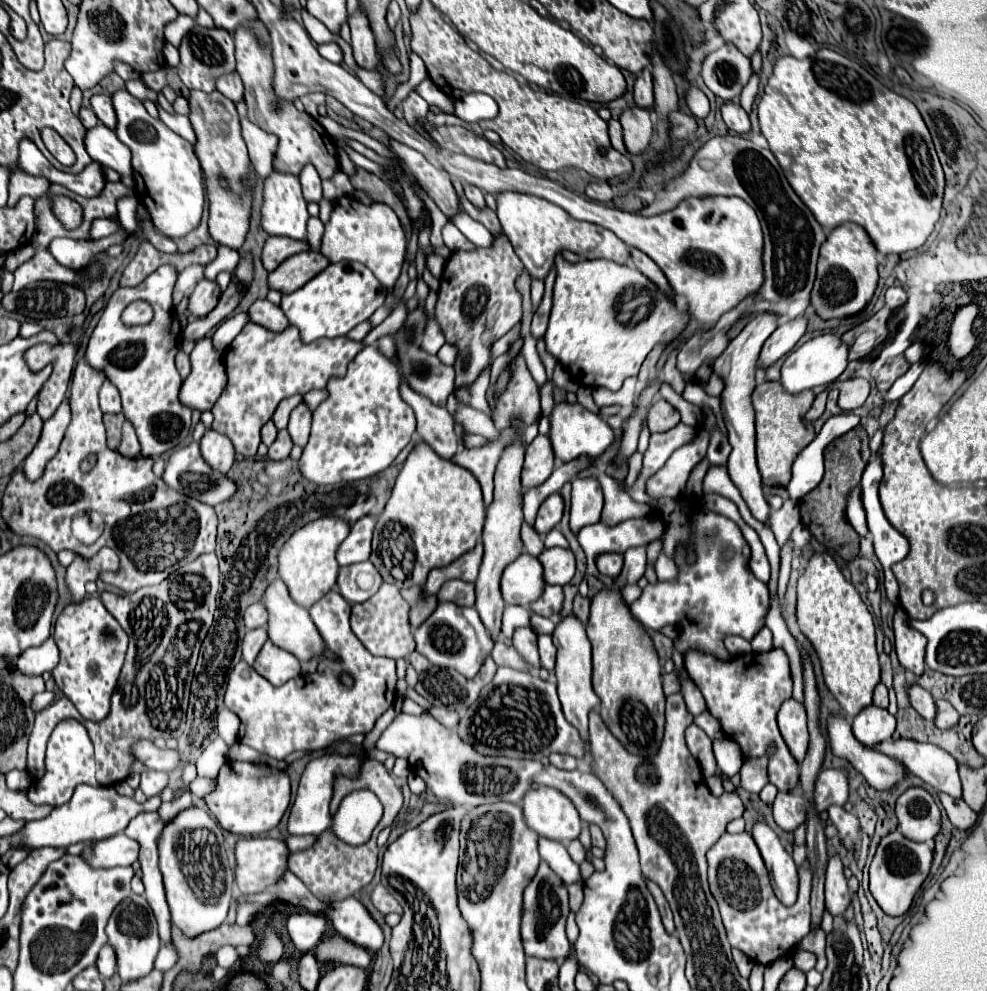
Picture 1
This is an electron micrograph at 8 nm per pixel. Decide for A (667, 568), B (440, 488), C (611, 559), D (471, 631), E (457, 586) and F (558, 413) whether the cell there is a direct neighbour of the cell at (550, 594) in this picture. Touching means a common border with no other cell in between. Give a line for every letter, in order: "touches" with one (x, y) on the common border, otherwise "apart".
A: apart
B: apart
C: apart
D: apart
E: apart
F: apart

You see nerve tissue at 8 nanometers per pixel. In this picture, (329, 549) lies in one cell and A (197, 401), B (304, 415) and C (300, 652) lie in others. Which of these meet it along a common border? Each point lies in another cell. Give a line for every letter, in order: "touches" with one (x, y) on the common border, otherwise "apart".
A: apart
B: apart
C: touches (291, 594)

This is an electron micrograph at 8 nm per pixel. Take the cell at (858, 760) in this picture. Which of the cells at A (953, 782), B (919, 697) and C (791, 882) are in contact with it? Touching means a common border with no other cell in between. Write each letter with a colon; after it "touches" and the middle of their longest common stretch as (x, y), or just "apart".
A: touches (890, 756)
B: apart
C: apart

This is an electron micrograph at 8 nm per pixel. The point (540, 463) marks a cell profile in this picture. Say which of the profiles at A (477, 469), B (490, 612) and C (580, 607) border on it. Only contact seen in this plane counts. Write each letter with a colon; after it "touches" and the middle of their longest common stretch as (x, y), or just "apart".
A: apart
B: touches (522, 467)
C: apart

